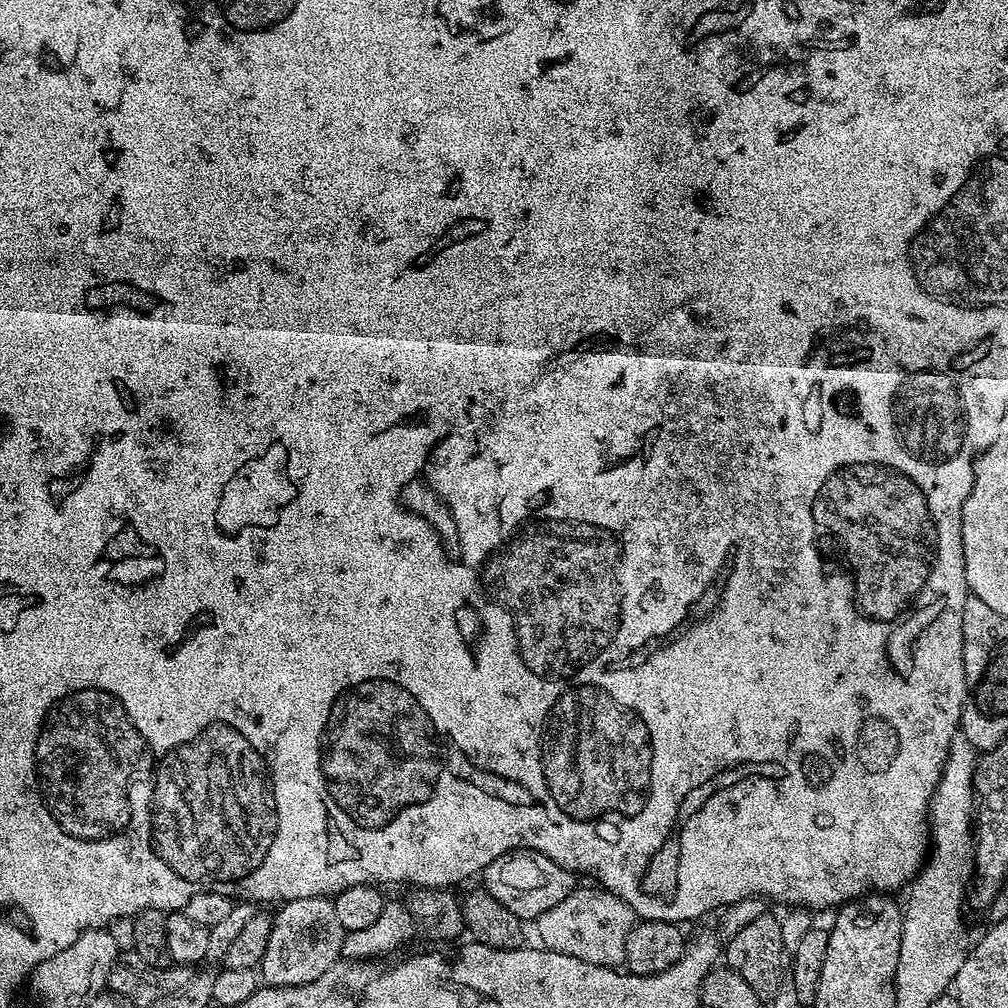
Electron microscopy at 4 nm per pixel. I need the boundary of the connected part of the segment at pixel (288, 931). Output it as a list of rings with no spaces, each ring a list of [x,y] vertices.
[[[311,896],[289,900],[280,910],[280,920],[278,916],[270,942],[266,942],[266,954],[258,966],[263,983],[274,988],[302,986],[322,978],[344,952],[346,933],[342,922],[338,922],[335,903],[326,896]]]

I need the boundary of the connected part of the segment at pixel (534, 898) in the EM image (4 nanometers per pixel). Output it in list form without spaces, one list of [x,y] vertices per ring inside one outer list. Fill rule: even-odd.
[[[527,850],[499,856],[484,869],[482,879],[483,891],[490,893],[502,906],[506,906],[506,910],[510,910],[510,914],[517,916],[521,922],[535,921],[536,917],[546,914],[550,906],[558,906],[562,898],[566,898],[578,887],[577,877],[573,873],[567,872],[542,853]]]

